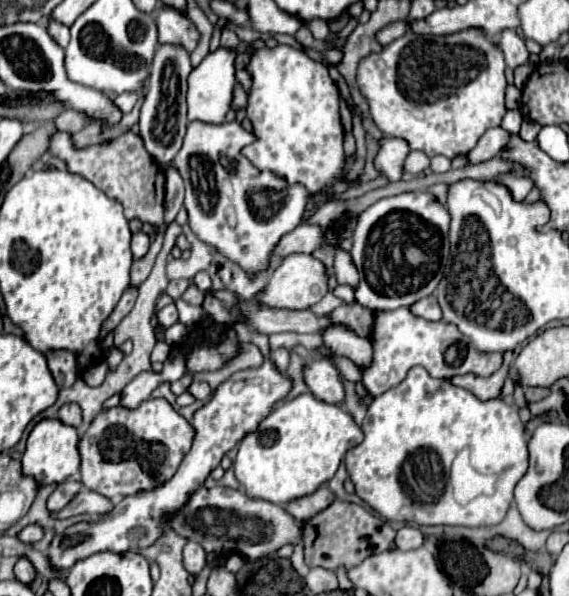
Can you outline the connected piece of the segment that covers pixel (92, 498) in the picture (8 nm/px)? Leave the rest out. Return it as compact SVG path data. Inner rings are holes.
M82 489L60 513L54 513L54 517L60 519L68 519L72 515L106 515L114 509L114 503L106 497L100 497L98 493L92 493L90 489Z

